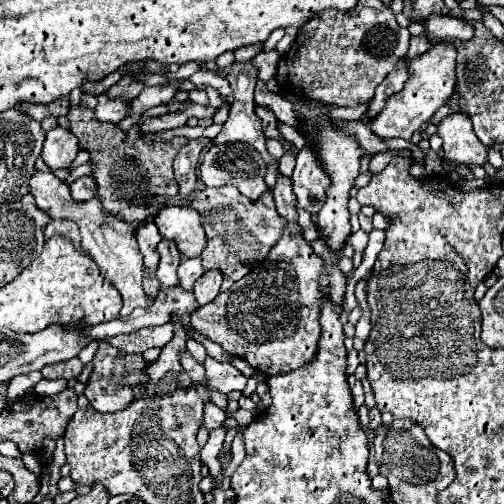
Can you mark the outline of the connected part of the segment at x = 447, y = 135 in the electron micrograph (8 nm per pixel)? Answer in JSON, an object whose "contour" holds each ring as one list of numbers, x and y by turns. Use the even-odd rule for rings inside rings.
{"contour":[[462,112,448,114,438,124,438,136,444,140,444,158,456,164,484,164,486,146,480,144,472,122]]}

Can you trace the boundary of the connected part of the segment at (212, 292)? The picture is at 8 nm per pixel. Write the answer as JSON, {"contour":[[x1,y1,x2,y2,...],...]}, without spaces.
{"contour":[[208,270,200,280,196,280,196,286,192,292,196,296,198,306,212,302,218,296,220,284,222,284,222,272,216,272,216,270]]}

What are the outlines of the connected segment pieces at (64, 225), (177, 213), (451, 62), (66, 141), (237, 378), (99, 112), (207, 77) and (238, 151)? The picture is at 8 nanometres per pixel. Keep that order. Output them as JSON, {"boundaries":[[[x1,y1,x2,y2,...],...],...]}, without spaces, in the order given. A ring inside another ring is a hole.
{"boundaries":[[[50,220,50,224,46,226,46,238,50,238,50,236,54,236,56,232,60,232,60,234,64,234,64,236,68,236,68,238,72,238,72,242,80,248,80,236,78,236,78,228,76,228,76,224,72,222,72,220]],[[164,204,154,216,154,224,164,240,176,242,180,254,200,256,206,244,204,228,200,224,200,214,190,206]],[[438,42,434,44,426,54,414,58,408,62,408,84,388,98,388,104,376,116,372,122,372,132,380,138,404,138,410,140,410,136,420,128,422,122,432,118,438,108,442,108,448,98,456,90,456,46,450,42]],[[54,128,46,132,46,140,42,146,42,160,50,170,68,168,78,154,78,140,66,128]],[[208,356,204,362,204,368,206,368,206,384,222,394,230,394,234,390,242,392,246,388,248,378,232,364,220,364]],[[104,94,96,96,98,98,98,106,94,108,96,118,102,122,120,122,122,118,128,116,128,102,124,100,108,100]],[[200,70,200,72,192,74,190,80,196,84,196,88,202,88,202,86,214,86,214,88,218,88,224,96,230,96,230,94,232,94,228,82,226,82,220,74,212,74,212,72,208,72,208,70]],[[226,142,208,148,206,154,202,156,202,164,198,166,198,182,202,182,204,186,232,184,240,190,240,194,244,194,250,200,258,200,260,194,268,190,264,176,266,176,266,162,262,160,260,152,254,146,244,142]]]}

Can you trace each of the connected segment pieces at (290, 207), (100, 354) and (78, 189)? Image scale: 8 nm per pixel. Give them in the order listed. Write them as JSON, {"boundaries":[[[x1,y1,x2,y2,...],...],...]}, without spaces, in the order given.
{"boundaries":[[[278,170,278,182,276,182,276,188,272,190,272,194,274,194,280,216,288,216,288,220,296,220,296,210,294,210,296,196,292,192,292,178,282,176,282,172]],[[100,344,92,362,94,362,94,372,92,372,86,392,84,392,90,406,96,408,98,412,124,410,126,404,130,404,130,400,132,400,132,384,146,382,146,376,142,374,142,368,146,366,146,362,142,360,142,356,122,354,120,350,108,346,108,344]],[[82,176,70,184,70,192,74,200,90,200,96,196,96,180,92,176]]]}

